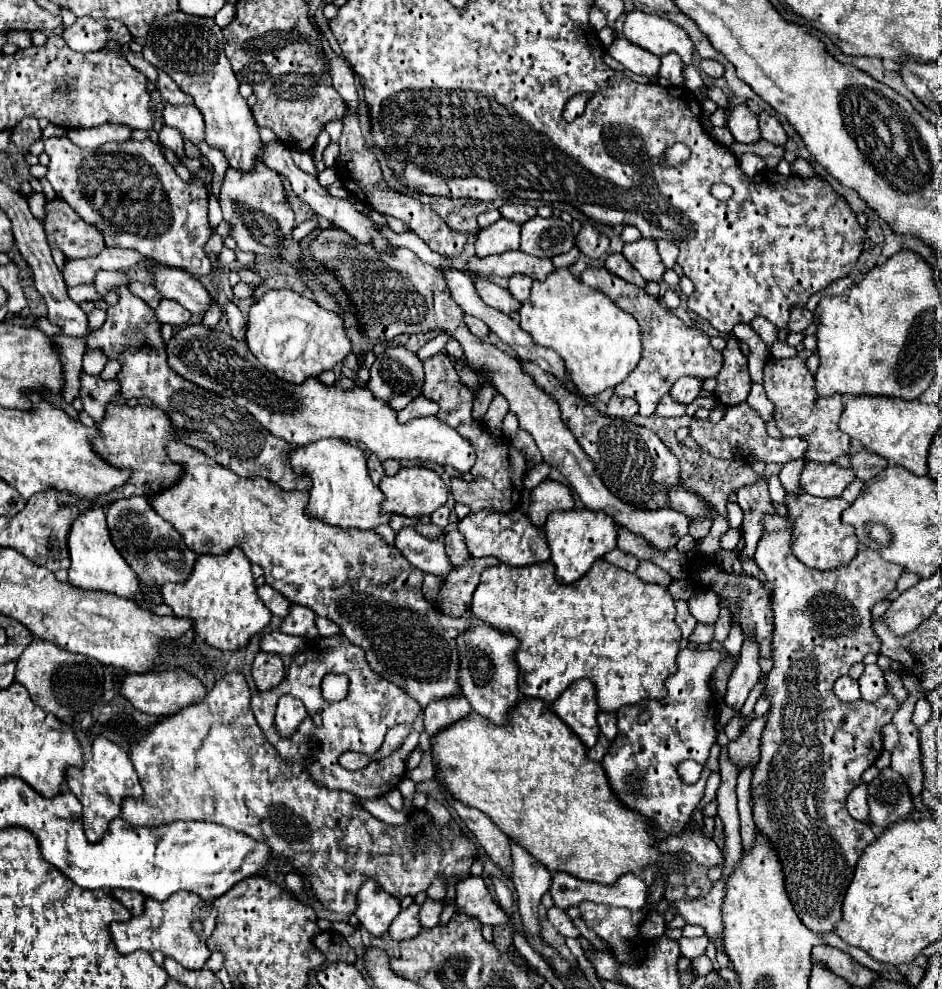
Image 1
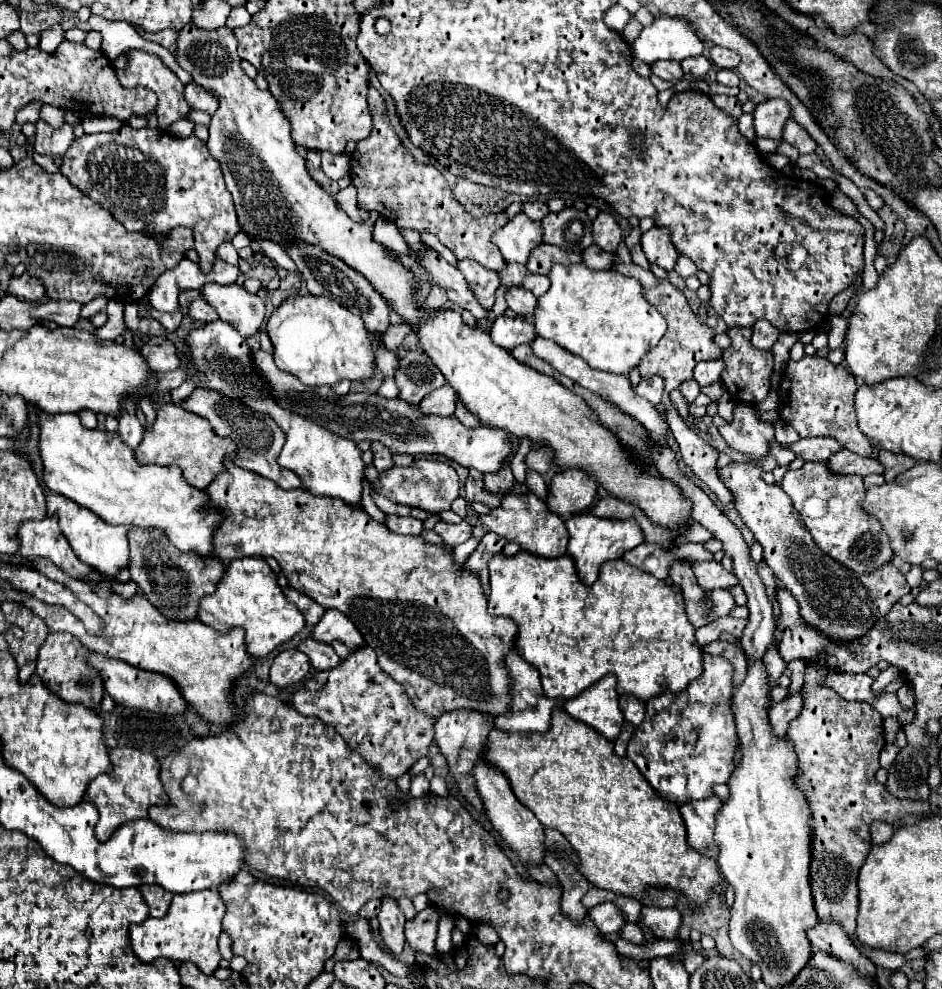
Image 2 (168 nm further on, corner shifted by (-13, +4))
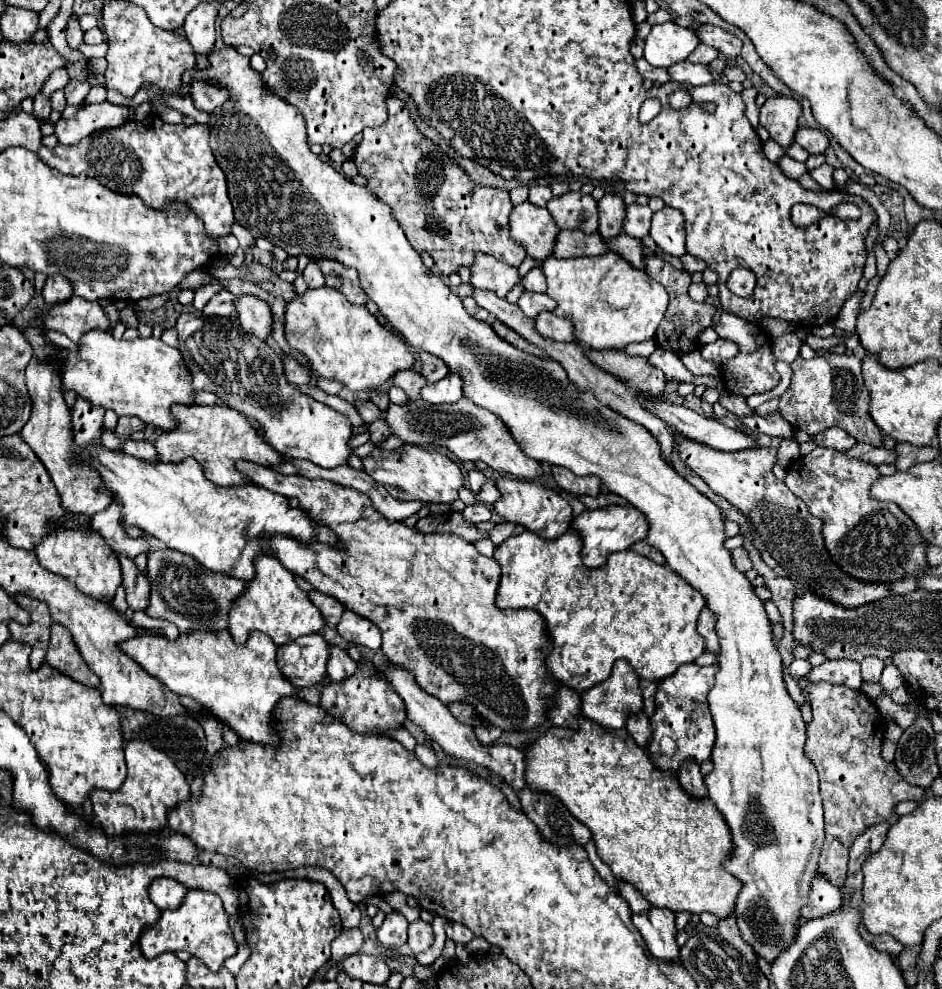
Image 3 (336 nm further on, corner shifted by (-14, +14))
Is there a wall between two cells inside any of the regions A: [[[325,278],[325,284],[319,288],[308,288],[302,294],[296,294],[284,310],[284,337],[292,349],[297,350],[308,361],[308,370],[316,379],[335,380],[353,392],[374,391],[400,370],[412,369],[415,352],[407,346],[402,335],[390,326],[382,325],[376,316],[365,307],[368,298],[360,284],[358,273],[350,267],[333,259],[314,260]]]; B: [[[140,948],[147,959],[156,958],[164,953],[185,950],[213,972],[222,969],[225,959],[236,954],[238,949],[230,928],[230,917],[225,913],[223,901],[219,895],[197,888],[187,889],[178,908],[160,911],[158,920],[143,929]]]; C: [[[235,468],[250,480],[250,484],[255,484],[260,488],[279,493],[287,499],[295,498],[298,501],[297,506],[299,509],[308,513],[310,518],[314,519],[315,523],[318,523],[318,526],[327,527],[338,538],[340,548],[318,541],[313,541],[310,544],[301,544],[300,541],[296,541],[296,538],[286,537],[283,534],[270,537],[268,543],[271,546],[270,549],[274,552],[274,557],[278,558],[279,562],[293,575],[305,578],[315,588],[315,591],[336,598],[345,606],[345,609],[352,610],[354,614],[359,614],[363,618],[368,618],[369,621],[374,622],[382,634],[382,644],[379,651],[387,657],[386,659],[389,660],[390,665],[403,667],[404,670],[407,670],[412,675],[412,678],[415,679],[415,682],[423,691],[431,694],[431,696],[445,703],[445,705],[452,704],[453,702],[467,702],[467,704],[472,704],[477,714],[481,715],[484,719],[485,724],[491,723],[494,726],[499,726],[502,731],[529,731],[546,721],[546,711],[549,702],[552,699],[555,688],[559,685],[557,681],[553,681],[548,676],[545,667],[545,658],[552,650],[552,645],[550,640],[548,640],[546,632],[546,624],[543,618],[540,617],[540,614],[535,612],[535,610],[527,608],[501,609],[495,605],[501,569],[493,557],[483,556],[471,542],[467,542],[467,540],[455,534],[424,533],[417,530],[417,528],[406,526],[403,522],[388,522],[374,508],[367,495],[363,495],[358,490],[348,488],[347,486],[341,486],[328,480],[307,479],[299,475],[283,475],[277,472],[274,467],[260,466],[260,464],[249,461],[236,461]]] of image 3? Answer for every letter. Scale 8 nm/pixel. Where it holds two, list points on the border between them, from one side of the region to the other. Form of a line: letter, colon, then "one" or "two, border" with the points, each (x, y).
A: two, border (324, 285), (336, 289), (351, 303), (364, 305)
B: one
C: one

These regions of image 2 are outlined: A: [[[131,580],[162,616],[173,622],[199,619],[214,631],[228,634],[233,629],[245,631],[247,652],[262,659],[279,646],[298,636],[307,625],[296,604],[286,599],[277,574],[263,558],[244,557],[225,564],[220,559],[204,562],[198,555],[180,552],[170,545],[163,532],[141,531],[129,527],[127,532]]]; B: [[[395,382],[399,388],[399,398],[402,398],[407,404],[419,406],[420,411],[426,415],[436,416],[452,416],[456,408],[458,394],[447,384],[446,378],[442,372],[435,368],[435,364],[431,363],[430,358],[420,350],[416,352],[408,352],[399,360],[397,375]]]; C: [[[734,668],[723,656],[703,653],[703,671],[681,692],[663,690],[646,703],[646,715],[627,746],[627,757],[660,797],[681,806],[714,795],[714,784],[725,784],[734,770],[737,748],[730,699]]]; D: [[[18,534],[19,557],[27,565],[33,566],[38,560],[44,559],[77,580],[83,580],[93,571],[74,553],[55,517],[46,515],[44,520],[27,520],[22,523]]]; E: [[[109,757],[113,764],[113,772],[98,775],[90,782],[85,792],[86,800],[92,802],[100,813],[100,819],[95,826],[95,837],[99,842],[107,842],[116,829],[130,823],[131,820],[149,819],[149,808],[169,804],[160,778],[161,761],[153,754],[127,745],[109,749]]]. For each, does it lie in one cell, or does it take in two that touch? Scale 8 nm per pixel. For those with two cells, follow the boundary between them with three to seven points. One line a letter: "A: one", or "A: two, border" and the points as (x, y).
A: two, border (226, 564), (223, 575), (215, 590), (200, 602), (200, 606), (197, 609), (198, 618)
B: two, border (446, 383), (427, 393), (416, 404)
C: one
D: one
E: one

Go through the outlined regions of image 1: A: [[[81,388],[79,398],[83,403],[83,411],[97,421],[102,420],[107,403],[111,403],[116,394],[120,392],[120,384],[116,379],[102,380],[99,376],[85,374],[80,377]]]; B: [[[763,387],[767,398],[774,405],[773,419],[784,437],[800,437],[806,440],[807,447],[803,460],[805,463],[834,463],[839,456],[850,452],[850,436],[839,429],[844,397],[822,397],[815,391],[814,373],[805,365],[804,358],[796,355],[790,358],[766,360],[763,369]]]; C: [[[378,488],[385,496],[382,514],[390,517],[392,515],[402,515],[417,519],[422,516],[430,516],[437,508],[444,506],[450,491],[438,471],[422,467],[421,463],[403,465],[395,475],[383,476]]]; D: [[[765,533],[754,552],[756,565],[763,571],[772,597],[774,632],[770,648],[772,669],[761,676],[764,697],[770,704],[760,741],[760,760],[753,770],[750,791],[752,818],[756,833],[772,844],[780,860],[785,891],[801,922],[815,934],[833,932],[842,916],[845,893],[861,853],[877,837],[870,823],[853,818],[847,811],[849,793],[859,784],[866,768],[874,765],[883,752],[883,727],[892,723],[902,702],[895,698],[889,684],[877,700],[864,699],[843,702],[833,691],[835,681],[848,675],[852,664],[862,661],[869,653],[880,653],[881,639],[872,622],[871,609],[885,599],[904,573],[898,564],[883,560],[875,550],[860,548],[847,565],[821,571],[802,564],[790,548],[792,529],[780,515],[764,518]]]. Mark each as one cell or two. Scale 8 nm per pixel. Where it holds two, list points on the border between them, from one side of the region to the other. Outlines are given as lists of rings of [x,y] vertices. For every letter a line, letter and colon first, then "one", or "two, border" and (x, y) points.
A: one
B: one
C: one
D: one

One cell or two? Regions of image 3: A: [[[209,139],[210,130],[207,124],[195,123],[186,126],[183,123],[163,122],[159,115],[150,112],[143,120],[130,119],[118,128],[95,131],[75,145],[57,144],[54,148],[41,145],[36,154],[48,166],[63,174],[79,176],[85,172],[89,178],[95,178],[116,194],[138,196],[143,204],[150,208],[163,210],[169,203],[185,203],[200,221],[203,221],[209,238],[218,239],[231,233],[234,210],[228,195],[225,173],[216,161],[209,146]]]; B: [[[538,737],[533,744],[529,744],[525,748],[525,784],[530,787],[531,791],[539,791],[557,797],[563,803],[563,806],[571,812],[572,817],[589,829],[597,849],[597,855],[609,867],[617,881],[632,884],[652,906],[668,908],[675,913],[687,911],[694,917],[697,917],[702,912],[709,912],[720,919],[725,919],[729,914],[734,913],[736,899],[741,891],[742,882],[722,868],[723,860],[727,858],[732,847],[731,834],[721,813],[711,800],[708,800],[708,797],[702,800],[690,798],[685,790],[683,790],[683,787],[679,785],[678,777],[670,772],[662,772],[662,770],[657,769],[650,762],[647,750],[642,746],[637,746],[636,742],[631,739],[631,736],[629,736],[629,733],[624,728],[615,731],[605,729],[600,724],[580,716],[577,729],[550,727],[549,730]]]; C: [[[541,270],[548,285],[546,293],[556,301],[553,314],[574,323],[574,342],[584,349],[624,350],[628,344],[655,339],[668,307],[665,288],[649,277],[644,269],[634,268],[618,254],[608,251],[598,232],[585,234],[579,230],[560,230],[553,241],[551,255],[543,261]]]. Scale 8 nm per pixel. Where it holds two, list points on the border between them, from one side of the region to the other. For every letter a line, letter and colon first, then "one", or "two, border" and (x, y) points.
A: one
B: one
C: two, border (607, 251), (590, 256), (565, 258), (550, 256)

